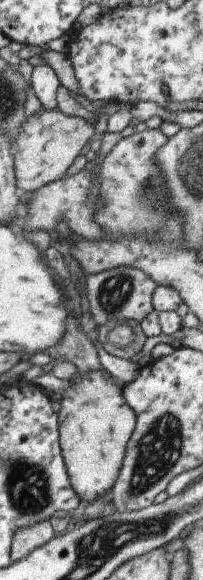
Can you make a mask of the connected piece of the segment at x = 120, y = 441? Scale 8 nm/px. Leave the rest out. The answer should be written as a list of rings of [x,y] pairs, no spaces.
[[[104,369],[83,378],[79,378],[76,371],[69,380],[73,386],[62,391],[61,409],[57,413],[58,441],[69,486],[79,502],[89,503],[100,500],[103,495],[108,496],[112,491],[136,420],[122,399],[121,389],[116,387],[117,381]]]

